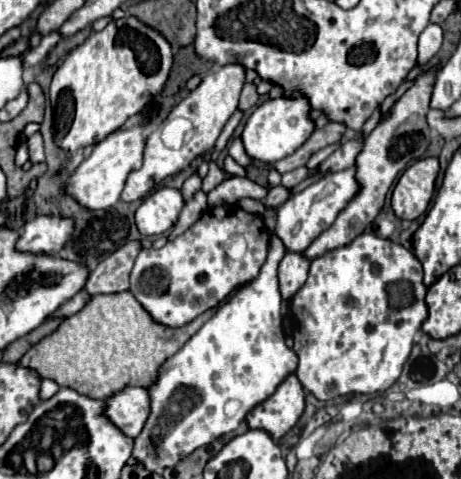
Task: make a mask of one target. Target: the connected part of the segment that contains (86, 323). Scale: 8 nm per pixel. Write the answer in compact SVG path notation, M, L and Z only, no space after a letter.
M237 288L215 308L181 328L169 328L155 322L131 292L99 294L93 296L81 312L69 316L51 336L45 336L31 346L19 364L37 370L41 378L55 380L59 386L73 388L91 398L107 400L125 386L149 388L155 384L161 364L171 358L235 292Z

